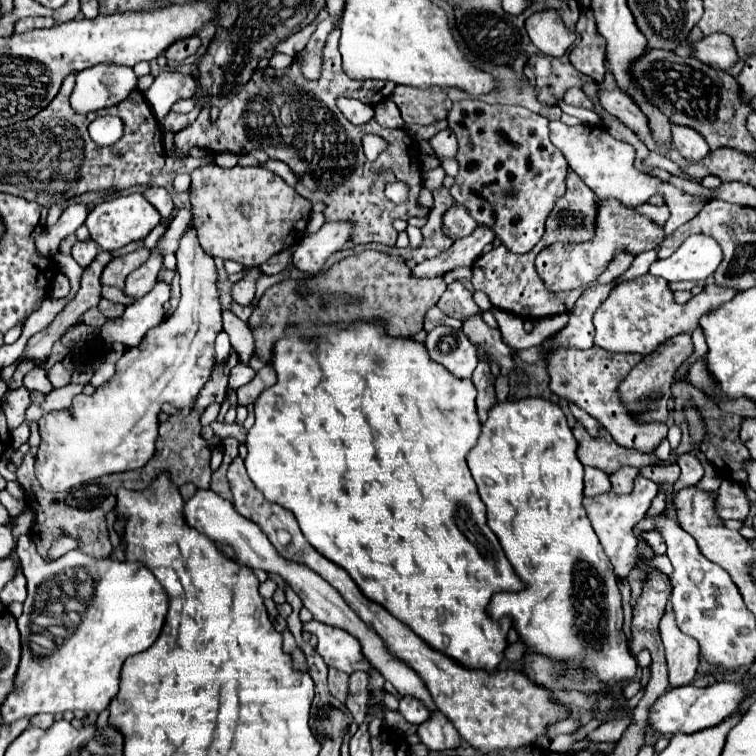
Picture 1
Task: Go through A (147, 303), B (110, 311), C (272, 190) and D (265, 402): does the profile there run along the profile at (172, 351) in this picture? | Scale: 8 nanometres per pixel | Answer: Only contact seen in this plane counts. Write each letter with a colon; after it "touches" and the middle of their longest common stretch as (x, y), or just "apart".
A: touches (145, 335)
B: apart
C: touches (200, 243)
D: apart

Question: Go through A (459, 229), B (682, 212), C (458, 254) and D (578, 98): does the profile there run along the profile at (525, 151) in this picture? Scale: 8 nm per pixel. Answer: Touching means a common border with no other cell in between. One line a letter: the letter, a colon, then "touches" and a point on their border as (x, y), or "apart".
A: touches (469, 212)
B: touches (556, 146)
C: touches (488, 228)
D: apart

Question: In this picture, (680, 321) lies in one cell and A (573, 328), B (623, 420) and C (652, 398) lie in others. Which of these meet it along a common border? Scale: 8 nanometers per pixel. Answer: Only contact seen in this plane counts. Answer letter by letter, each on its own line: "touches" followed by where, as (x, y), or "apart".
A: touches (595, 311)
B: touches (617, 352)
C: touches (666, 340)

